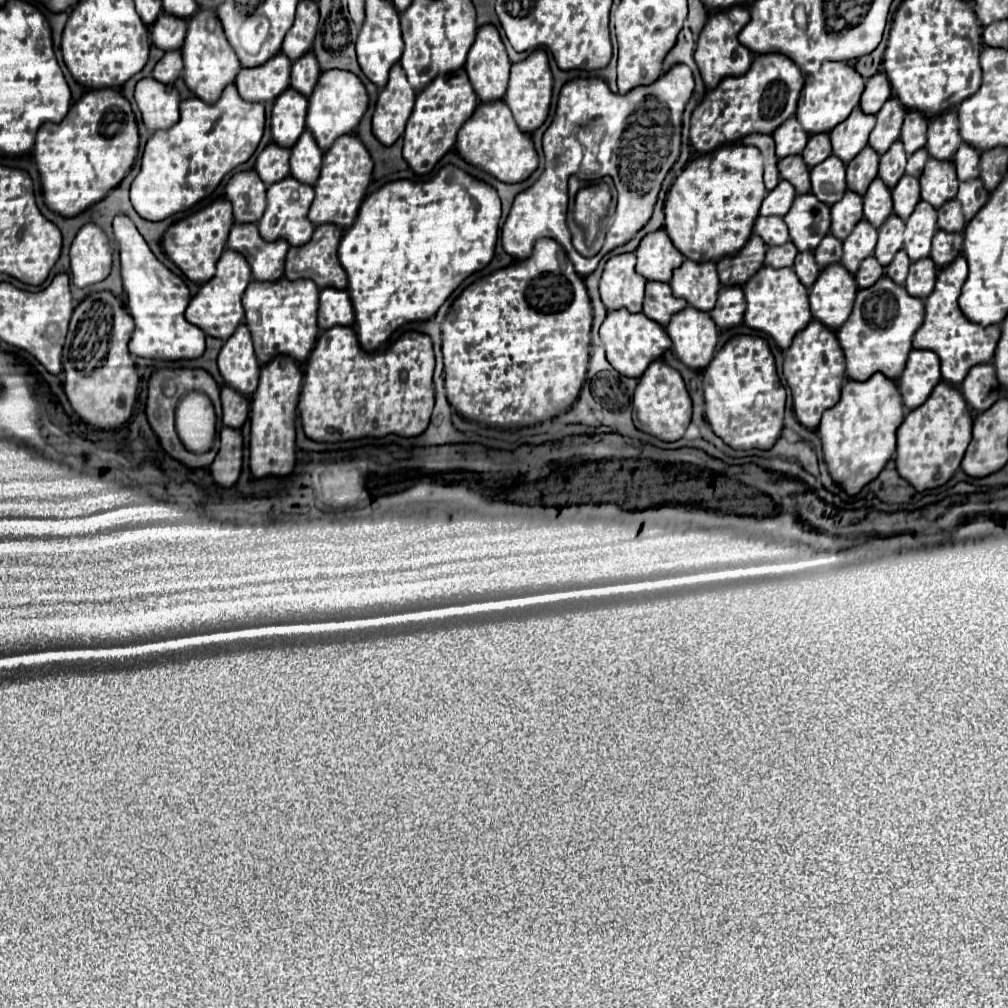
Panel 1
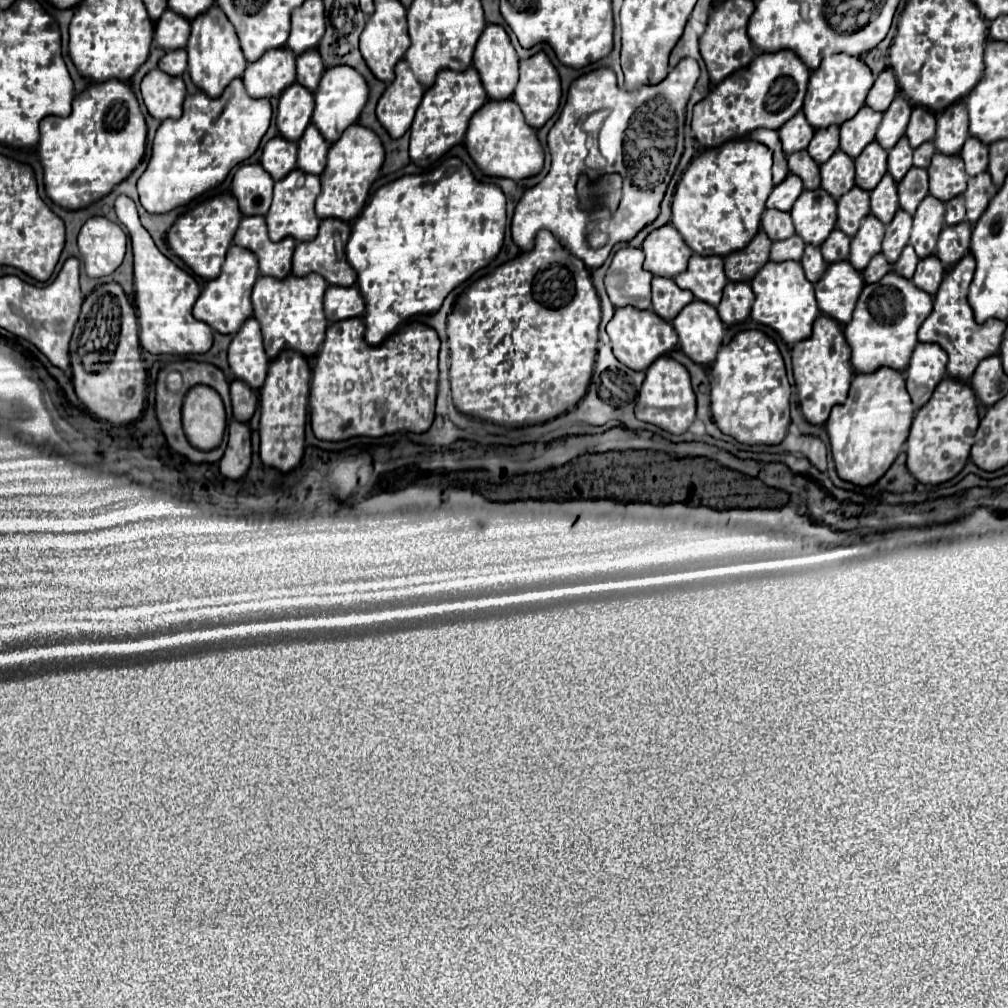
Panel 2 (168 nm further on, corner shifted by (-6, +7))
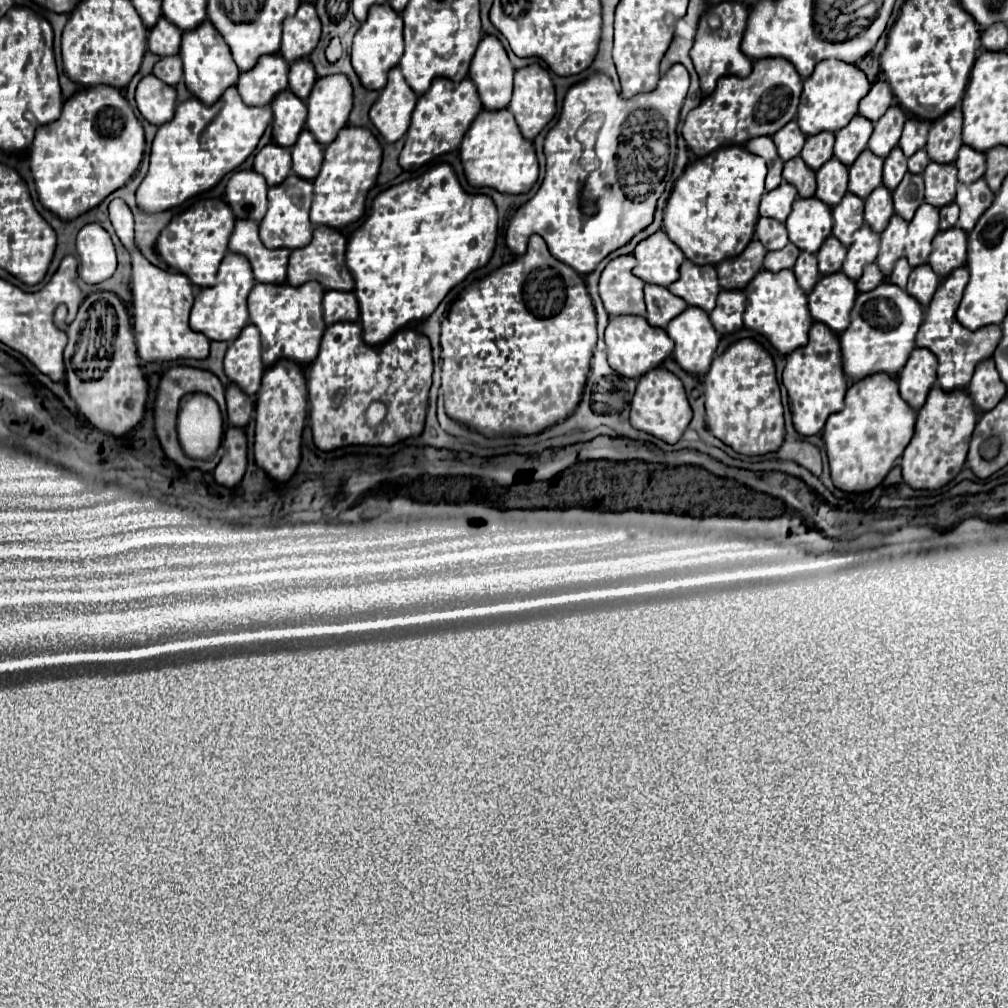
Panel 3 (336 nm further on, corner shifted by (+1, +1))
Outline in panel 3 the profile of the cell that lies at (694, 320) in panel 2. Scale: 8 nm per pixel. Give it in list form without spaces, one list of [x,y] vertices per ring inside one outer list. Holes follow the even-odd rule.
[[[688,306],[668,324],[666,332],[676,344],[674,360],[680,368],[694,376],[706,374],[720,342],[708,314],[702,308]]]

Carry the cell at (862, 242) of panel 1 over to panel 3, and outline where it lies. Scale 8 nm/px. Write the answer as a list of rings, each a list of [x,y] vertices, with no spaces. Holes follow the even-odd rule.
[[[862,226],[860,230],[856,230],[854,234],[854,242],[848,248],[848,256],[844,260],[842,272],[850,278],[850,280],[858,280],[864,266],[872,264],[876,260],[880,248],[880,236],[876,232],[870,230],[870,226]]]

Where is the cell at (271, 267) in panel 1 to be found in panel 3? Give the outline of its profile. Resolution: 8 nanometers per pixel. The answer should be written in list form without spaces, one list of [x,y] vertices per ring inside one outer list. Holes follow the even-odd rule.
[[[236,220],[236,228],[230,238],[230,250],[248,258],[256,282],[284,284],[288,266],[288,248],[270,250],[258,238],[258,224],[254,220]]]

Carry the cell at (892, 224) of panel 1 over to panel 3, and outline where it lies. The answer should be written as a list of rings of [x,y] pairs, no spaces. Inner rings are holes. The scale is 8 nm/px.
[[[894,214],[890,218],[888,228],[880,234],[882,236],[882,246],[880,246],[876,264],[878,264],[878,268],[884,276],[892,274],[892,268],[894,268],[896,260],[904,254],[906,232],[908,232],[908,222],[904,218],[900,218],[898,214]]]

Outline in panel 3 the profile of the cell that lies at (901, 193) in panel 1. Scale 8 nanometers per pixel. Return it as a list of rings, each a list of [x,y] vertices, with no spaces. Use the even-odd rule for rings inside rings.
[[[908,172],[894,190],[894,210],[898,216],[910,222],[920,204],[924,204],[924,180],[920,174]]]

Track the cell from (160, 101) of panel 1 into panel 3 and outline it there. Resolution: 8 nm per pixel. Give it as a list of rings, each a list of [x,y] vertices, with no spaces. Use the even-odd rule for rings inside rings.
[[[154,74],[144,76],[136,88],[136,104],[150,124],[166,124],[172,120],[176,110],[176,90]]]

